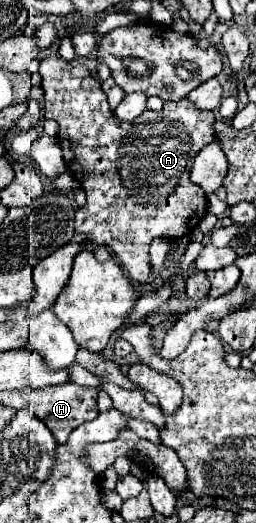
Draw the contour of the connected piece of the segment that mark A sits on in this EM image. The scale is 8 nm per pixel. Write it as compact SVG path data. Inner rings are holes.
M51 53L41 61L39 73L43 77L41 87L45 91L45 119L59 123L63 157L69 163L69 171L77 175L75 179L87 193L87 203L75 215L75 233L85 233L91 243L111 249L133 281L147 283L151 273L149 243L155 237L179 239L189 235L207 213L207 195L191 183L189 171L195 155L215 139L211 127L215 115L211 111L197 109L189 99L181 99L177 103L167 101L161 111L145 111L139 119L125 123L109 111L101 83L91 77L83 65L73 63L71 67L57 53Z

